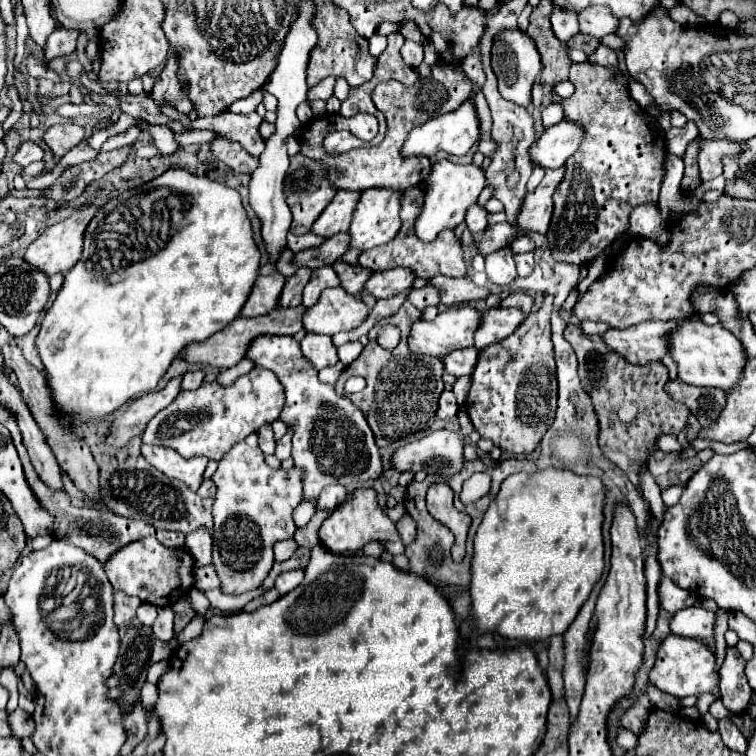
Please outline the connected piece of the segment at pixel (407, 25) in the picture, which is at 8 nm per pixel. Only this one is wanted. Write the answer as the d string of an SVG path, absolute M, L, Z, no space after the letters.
M405 21L405 23L401 23L401 27L399 27L399 33L405 37L405 39L409 39L409 41L415 41L415 43L425 43L427 39L421 35L421 31L419 31L419 27L413 23L413 21Z

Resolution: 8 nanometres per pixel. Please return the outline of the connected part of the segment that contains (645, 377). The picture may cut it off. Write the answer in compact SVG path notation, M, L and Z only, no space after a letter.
M573 323L567 325L565 339L579 359L581 385L589 393L597 413L601 451L639 487L639 465L647 461L649 451L657 445L655 437L661 433L677 435L687 423L689 409L665 393L663 387L669 379L669 371L661 361L651 361L649 365L627 363L625 357L613 353L613 349L605 345L603 337L585 335L583 329Z

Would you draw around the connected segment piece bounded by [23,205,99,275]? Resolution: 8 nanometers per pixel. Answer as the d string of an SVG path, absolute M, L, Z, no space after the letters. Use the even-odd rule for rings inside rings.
M87 205L87 207L81 207L79 211L75 211L71 217L55 223L53 227L49 227L47 231L43 231L25 251L25 261L31 263L33 267L45 271L47 275L53 275L57 271L69 271L79 259L81 259L81 253L83 253L83 235L87 231L87 225L91 223L91 219L95 217L95 213L99 211L97 205Z

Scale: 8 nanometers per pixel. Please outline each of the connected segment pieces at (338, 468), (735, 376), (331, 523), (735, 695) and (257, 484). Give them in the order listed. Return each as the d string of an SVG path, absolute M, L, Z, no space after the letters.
M261 335L251 343L247 357L259 367L271 369L285 387L285 407L279 419L293 429L291 457L295 467L303 469L303 501L317 499L321 489L331 483L351 487L381 477L383 465L379 447L365 415L349 397L339 397L333 385L319 379L319 371L305 361L299 341L293 337Z
M687 319L673 331L671 355L679 367L679 379L689 385L701 387L717 387L717 389L733 389L737 381L741 381L741 373L745 369L747 357L741 341L729 333L721 323L705 325L699 319Z
M355 489L351 493L351 497L339 505L321 525L319 529L319 537L323 541L323 545L333 551L333 553L341 553L341 551L357 551L357 549L363 549L365 543L377 539L381 541L389 553L403 553L405 551L405 545L399 537L399 533L395 531L395 521L391 521L385 513L385 509L379 505L377 501L377 491L375 489Z
M727 647L727 657L723 661L723 667L719 669L719 691L721 691L721 701L723 705L735 713L741 715L751 697L751 687L745 677L745 661L739 655L737 647Z
M257 433L233 445L213 475L217 495L213 503L213 567L221 579L221 591L227 595L241 595L257 589L271 571L273 543L279 539L293 539L295 523L291 511L301 503L301 471L299 469L271 469L263 461L257 445Z

